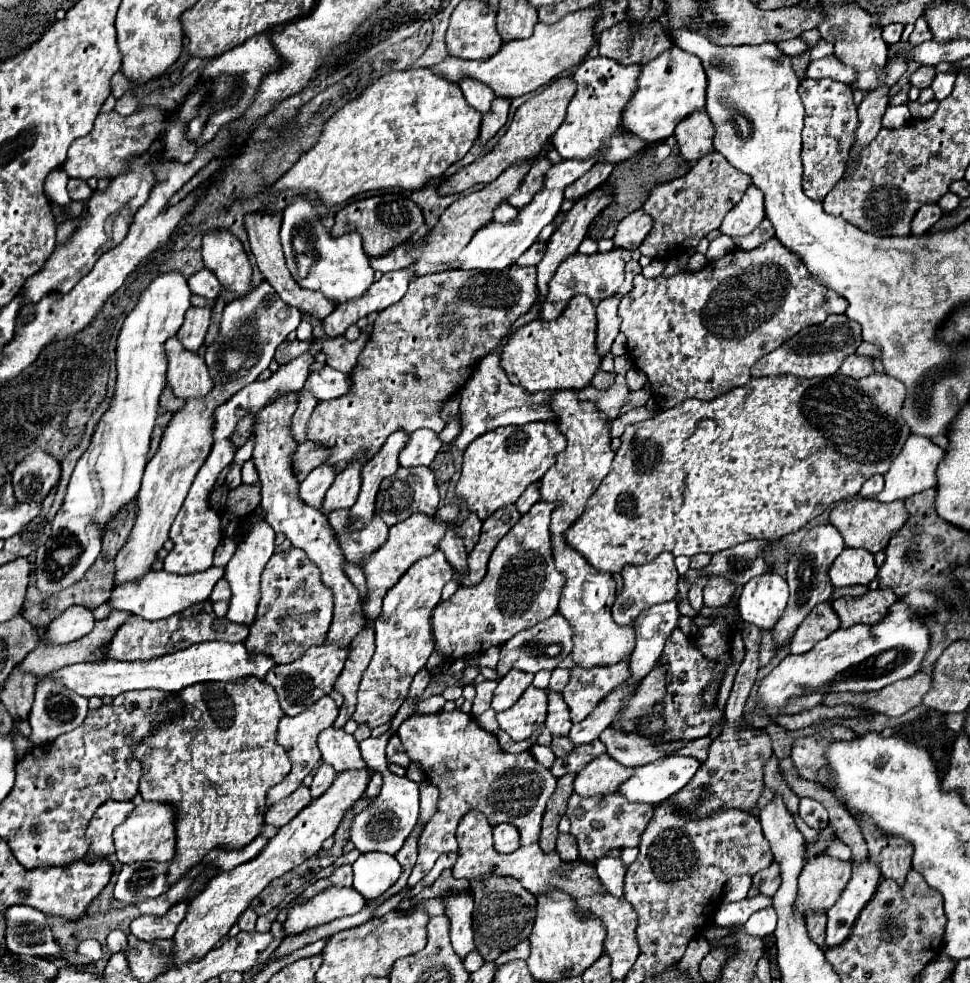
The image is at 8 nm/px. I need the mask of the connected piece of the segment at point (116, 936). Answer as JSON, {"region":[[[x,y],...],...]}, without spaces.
{"region":[[[111,930],[111,934],[107,936],[107,950],[115,954],[115,952],[123,952],[125,946],[127,946],[127,936],[121,930]]]}

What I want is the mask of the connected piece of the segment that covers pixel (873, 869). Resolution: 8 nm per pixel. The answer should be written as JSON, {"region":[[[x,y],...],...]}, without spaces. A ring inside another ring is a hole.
{"region":[[[869,858],[859,866],[853,866],[851,880],[847,882],[835,906],[827,912],[827,940],[825,940],[827,948],[839,946],[849,936],[859,912],[875,894],[879,878],[881,868],[877,862],[871,862]]]}

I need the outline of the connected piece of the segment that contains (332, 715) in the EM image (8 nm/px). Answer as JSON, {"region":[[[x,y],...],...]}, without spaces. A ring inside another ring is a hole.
{"region":[[[323,696],[323,698],[319,698],[313,706],[309,706],[307,710],[303,710],[301,714],[293,716],[293,718],[291,718],[291,716],[283,716],[283,718],[281,718],[281,722],[279,722],[279,732],[277,732],[277,742],[287,750],[293,768],[291,768],[291,772],[287,774],[287,778],[285,778],[283,782],[279,782],[277,786],[273,786],[273,788],[269,790],[269,794],[267,794],[267,806],[271,806],[273,802],[277,802],[277,800],[281,800],[281,798],[285,798],[285,796],[289,796],[289,794],[293,794],[293,792],[301,786],[303,778],[305,778],[307,774],[311,774],[311,772],[319,766],[319,762],[321,762],[321,752],[319,752],[319,748],[317,748],[317,736],[319,736],[321,730],[333,726],[333,722],[337,720],[337,714],[339,714],[339,708],[337,708],[335,700],[333,700],[331,696]]]}

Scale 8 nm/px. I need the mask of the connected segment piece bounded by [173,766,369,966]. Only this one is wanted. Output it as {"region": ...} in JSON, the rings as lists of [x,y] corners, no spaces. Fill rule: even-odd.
{"region":[[[369,768],[361,770],[343,770],[337,772],[331,788],[321,798],[313,800],[311,806],[301,810],[297,818],[293,818],[289,824],[285,824],[275,838],[269,840],[265,850],[253,858],[247,864],[241,864],[233,868],[231,872],[221,872],[213,880],[209,880],[209,886],[195,896],[189,902],[189,910],[185,920],[179,924],[175,936],[173,936],[173,966],[183,966],[195,960],[201,960],[215,944],[227,936],[231,926],[237,922],[237,918],[249,908],[249,902],[273,880],[285,874],[287,870],[293,870],[301,862],[309,860],[313,854],[321,850],[321,844],[335,834],[343,814],[363,796],[365,788],[369,784]]]}

